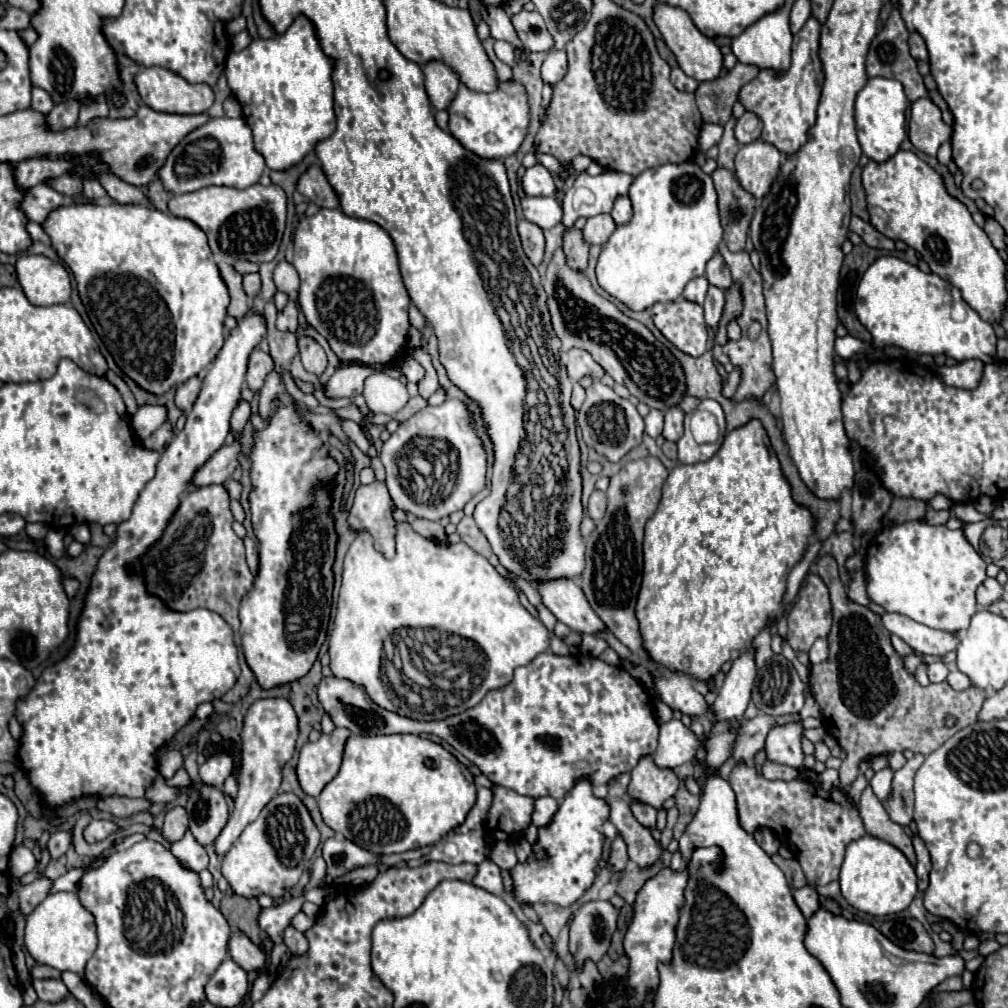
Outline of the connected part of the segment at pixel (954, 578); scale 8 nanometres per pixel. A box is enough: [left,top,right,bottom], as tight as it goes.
[866,520,986,630]

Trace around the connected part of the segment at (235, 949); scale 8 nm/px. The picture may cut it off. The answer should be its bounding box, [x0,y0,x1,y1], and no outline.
[228,930,266,972]

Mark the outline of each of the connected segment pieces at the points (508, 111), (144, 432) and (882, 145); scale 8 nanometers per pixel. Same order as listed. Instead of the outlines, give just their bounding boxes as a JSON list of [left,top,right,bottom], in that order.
[[448,82,528,158],[130,404,168,440],[856,78,908,162]]

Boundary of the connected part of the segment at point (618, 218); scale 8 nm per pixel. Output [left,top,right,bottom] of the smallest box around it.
[612,196,632,226]

